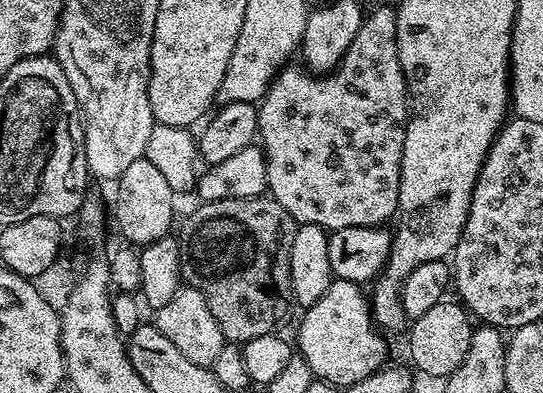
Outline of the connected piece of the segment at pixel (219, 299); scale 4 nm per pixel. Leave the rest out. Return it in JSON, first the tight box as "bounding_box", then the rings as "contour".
{"bounding_box":[177,195,296,345],"contour":[[[270,195],[253,198],[225,198],[209,200],[198,205],[200,208],[177,228],[177,239],[181,250],[179,274],[188,288],[201,290],[217,326],[221,326],[224,341],[243,345],[261,334],[269,334],[278,329],[278,324],[287,316],[287,307],[292,307],[291,275],[289,274],[289,254],[295,237],[296,222]]]}

